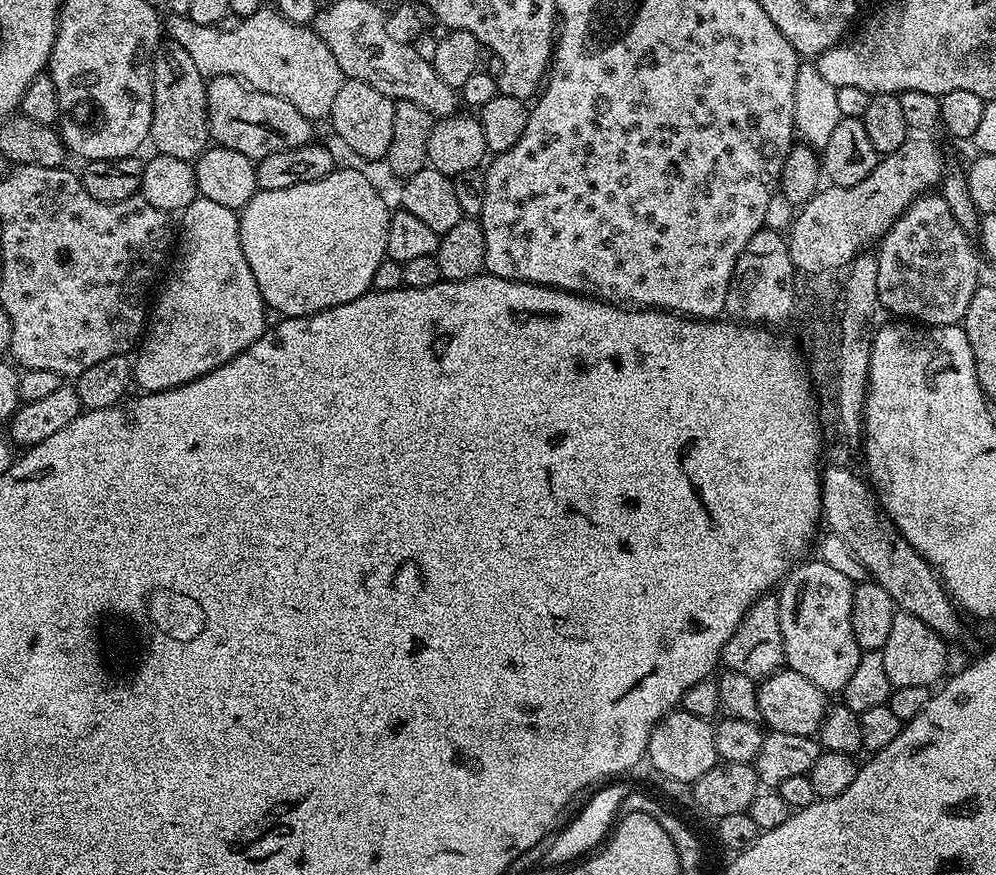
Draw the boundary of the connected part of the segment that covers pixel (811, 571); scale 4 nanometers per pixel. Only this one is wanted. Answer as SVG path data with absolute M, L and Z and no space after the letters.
M822 559L807 560L797 563L778 588L784 659L787 667L810 678L818 690L840 694L854 675L862 651L850 622L854 583Z

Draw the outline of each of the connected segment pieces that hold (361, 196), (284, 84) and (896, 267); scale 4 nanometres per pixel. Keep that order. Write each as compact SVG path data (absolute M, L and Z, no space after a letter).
M352 168L333 170L326 178L306 182L298 186L290 186L286 190L257 191L254 198L239 213L240 218L240 241L242 242L242 254L246 254L246 262L250 262L250 270L254 274L254 282L258 282L260 297L265 305L282 310L285 316L313 316L315 312L321 312L327 308L333 308L339 304L350 302L354 298L364 295L372 288L374 270L386 258L386 234L388 233L388 217L390 208L384 205L382 197L376 193L376 188L360 172Z
M268 6L261 7L259 12L244 19L242 26L235 31L225 31L217 26L202 26L187 16L169 15L166 20L166 32L171 39L182 46L182 50L190 50L190 58L194 66L206 78L213 76L237 76L250 88L257 88L259 92L269 92L294 106L306 119L319 122L320 119L331 117L334 97L345 82L345 74L334 62L334 54L322 42L322 38L311 27L295 24L287 20L278 10L272 12Z
M940 194L921 196L879 241L876 250L879 305L896 315L893 317L925 327L960 324L980 286L980 260L970 240L969 233L956 222Z

